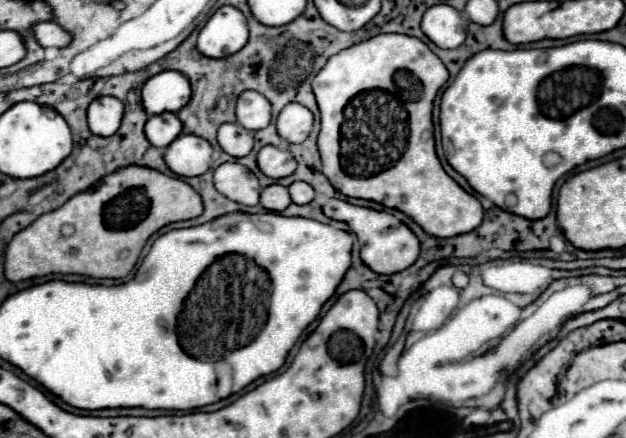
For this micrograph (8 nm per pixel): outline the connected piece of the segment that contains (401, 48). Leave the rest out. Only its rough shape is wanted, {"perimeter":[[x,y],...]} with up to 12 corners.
{"perimeter":[[376,35],[312,81],[322,173],[434,237],[484,209],[434,149],[444,63]]}

